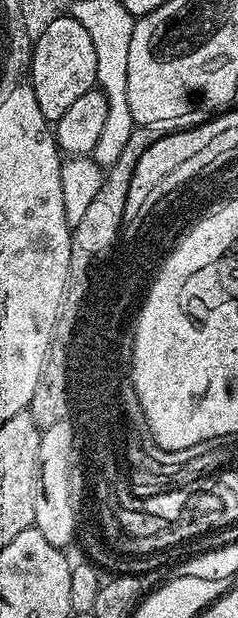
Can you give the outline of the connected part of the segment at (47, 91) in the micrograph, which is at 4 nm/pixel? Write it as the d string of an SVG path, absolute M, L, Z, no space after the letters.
M69 16L52 19L40 37L33 39L33 46L33 73L28 77L28 84L36 92L36 104L40 104L40 112L44 112L46 121L57 124L79 96L95 89L98 81L96 51L80 20Z

